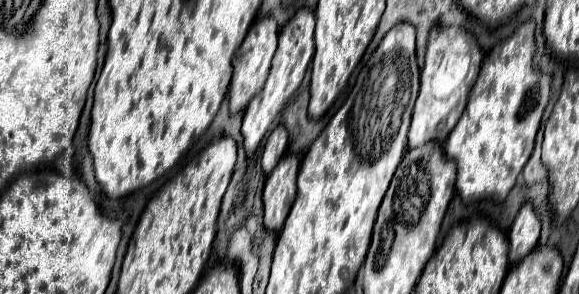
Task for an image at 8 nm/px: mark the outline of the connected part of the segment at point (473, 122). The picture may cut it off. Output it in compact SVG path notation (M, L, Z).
M533 21L523 23L485 57L467 109L445 141L447 159L457 163L457 193L467 203L489 197L505 201L533 153L535 135L551 91L551 77L533 69L533 29Z

